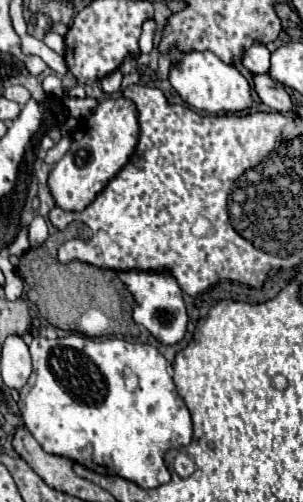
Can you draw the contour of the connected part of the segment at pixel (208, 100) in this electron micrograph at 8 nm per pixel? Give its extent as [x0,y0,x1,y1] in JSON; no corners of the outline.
[170,51,254,113]

